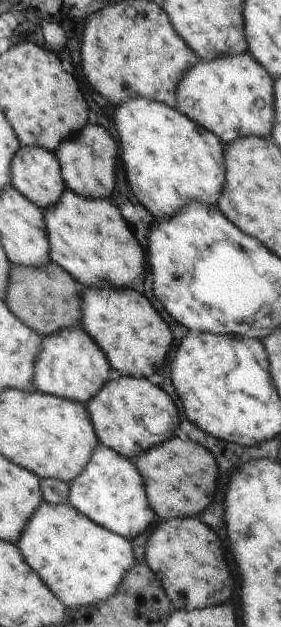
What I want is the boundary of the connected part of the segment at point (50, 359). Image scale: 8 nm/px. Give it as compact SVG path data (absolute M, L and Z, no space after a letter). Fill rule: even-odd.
M82 327L70 328L42 337L41 350L35 361L33 386L42 393L86 405L113 375L102 348Z

